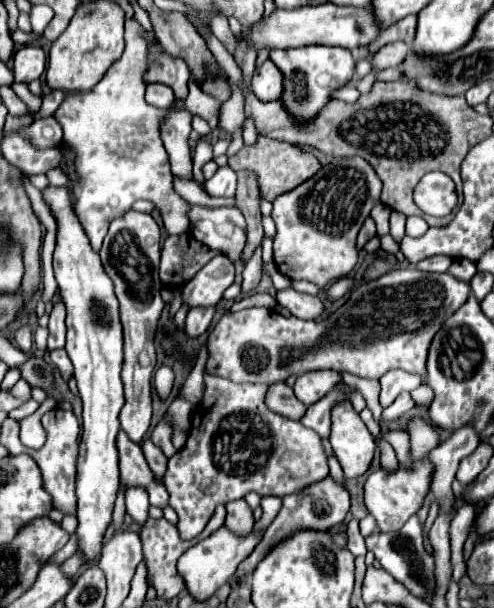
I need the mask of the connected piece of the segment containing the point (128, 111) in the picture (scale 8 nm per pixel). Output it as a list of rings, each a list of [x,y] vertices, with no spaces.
[[[134,18],[126,20],[124,42],[126,42],[124,54],[108,68],[108,74],[104,74],[104,78],[88,92],[66,94],[60,108],[52,114],[64,130],[62,142],[74,154],[74,168],[78,176],[76,184],[70,190],[74,212],[96,252],[102,246],[104,234],[108,232],[112,218],[120,218],[122,214],[126,214],[136,200],[150,200],[150,202],[156,202],[156,206],[160,206],[160,200],[164,200],[168,194],[170,162],[160,138],[160,126],[170,110],[154,108],[144,100],[144,90],[146,90],[144,76],[150,66],[150,58],[148,58],[150,42],[146,40],[146,28],[140,26],[140,22],[136,22]]]

